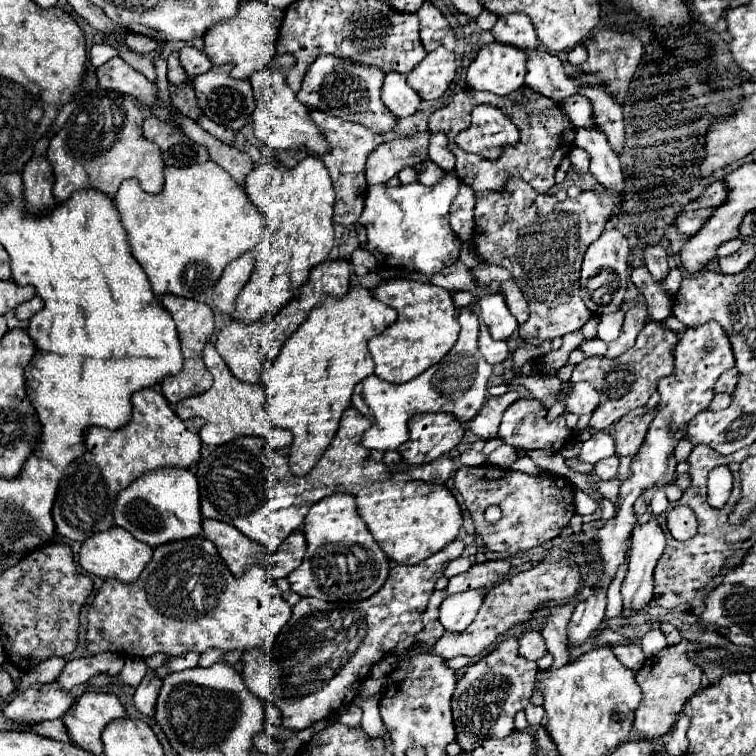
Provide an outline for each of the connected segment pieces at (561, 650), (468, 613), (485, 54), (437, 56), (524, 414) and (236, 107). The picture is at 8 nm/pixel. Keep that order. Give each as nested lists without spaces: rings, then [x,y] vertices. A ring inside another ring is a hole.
[[[594,587],[580,588],[578,596],[574,598],[574,602],[568,602],[564,606],[554,606],[552,612],[546,616],[546,624],[542,628],[542,636],[546,640],[548,652],[554,656],[554,664],[552,670],[564,666],[570,662],[570,648],[568,648],[568,636],[566,636],[566,626],[568,620],[572,618],[572,612],[576,608],[576,604],[580,600],[587,599],[594,593]]]
[[[466,590],[460,594],[448,594],[440,606],[440,622],[448,632],[464,632],[476,618],[482,606],[482,592]]]
[[[486,44],[468,68],[466,82],[474,90],[506,96],[524,86],[526,54],[508,44]]]
[[[440,46],[408,74],[408,86],[416,90],[422,100],[436,100],[448,90],[450,82],[454,80],[454,74],[454,54]]]
[[[522,398],[518,402],[514,402],[502,418],[500,424],[500,432],[498,438],[514,448],[528,448],[528,450],[536,450],[536,448],[544,448],[544,450],[552,450],[552,452],[560,452],[562,446],[566,446],[566,442],[572,438],[572,432],[566,428],[566,420],[564,416],[558,416],[554,422],[546,420],[546,408],[542,408],[542,404],[534,398]]]
[[[224,64],[224,66],[212,66],[206,74],[200,74],[192,80],[192,86],[196,90],[196,98],[198,98],[198,106],[202,108],[202,112],[214,120],[216,124],[228,126],[232,130],[240,130],[242,126],[246,126],[248,122],[252,122],[252,112],[256,108],[254,98],[252,98],[252,88],[248,80],[236,80],[230,76],[232,66]]]

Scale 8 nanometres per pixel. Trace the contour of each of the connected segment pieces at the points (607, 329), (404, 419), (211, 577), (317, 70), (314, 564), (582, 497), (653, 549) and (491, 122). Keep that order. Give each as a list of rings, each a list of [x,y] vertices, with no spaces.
[[[624,310],[614,312],[610,316],[604,316],[602,322],[598,324],[598,336],[600,336],[600,340],[604,340],[604,342],[616,340],[618,334],[620,334],[620,328],[622,328],[622,320],[624,320]]]
[[[462,308],[458,314],[458,322],[462,330],[454,348],[438,364],[428,368],[418,378],[410,380],[408,384],[392,384],[380,380],[378,376],[368,376],[360,384],[356,384],[352,394],[352,406],[372,422],[372,428],[362,438],[364,448],[380,452],[398,450],[398,446],[408,440],[408,420],[414,414],[448,412],[454,414],[454,418],[464,424],[472,420],[476,412],[480,412],[486,400],[488,380],[492,376],[492,364],[488,364],[478,350],[478,334],[480,334],[478,316],[472,310]]]
[[[188,538],[188,540],[178,540],[178,542],[172,542],[172,544],[162,544],[158,548],[154,548],[154,556],[150,560],[150,564],[142,570],[140,578],[134,582],[134,584],[122,584],[118,580],[106,580],[102,584],[102,588],[98,590],[98,594],[94,596],[94,602],[92,602],[92,608],[88,610],[88,632],[86,632],[86,646],[88,646],[88,652],[90,654],[100,654],[100,652],[116,652],[116,654],[122,654],[126,658],[134,656],[134,658],[148,658],[156,652],[162,652],[166,656],[182,656],[186,652],[196,652],[196,654],[204,654],[206,650],[210,648],[220,648],[222,652],[232,652],[232,650],[238,650],[238,652],[248,652],[252,648],[270,648],[280,632],[280,628],[290,620],[290,606],[288,602],[282,598],[282,592],[276,590],[272,578],[270,578],[270,572],[264,568],[264,566],[250,566],[246,570],[246,574],[242,578],[234,578],[228,570],[228,566],[224,564],[224,560],[218,556],[216,552],[216,546],[210,542],[210,540],[204,540],[204,538]]]
[[[332,54],[320,56],[306,72],[302,88],[298,92],[298,100],[306,104],[308,108],[318,108],[326,114],[332,114],[336,118],[358,122],[376,134],[384,134],[392,128],[396,128],[398,118],[388,112],[388,108],[380,100],[380,88],[382,88],[384,72],[380,68],[368,68],[360,64],[350,64],[348,60],[340,60]]]
[[[332,494],[310,506],[302,532],[308,548],[302,564],[288,576],[292,592],[324,602],[360,602],[384,586],[390,562],[362,524],[354,496]]]
[[[576,488],[576,512],[580,516],[588,516],[588,514],[594,514],[596,510],[598,510],[598,502],[592,496],[588,496],[586,492]]]
[[[650,518],[646,524],[638,524],[634,528],[632,548],[628,552],[628,572],[626,572],[626,578],[622,582],[622,616],[630,618],[630,616],[638,614],[640,610],[644,610],[652,602],[652,598],[654,598],[652,572],[656,568],[658,558],[664,552],[664,546],[666,546],[666,536],[660,530],[656,518]]]
[[[476,106],[472,112],[472,124],[468,130],[456,136],[456,144],[464,152],[478,154],[486,160],[498,160],[502,146],[515,146],[520,132],[518,128],[494,106]]]

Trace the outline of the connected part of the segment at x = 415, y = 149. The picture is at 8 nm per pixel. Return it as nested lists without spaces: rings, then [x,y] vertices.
[[[416,132],[414,136],[398,136],[390,142],[380,144],[366,164],[368,186],[384,184],[394,178],[402,168],[416,166],[428,156],[430,132]]]

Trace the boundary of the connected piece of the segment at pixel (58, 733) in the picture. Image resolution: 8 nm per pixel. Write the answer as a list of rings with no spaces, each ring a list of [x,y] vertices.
[[[56,718],[56,720],[48,720],[48,722],[40,722],[36,724],[34,728],[30,728],[32,732],[40,734],[40,736],[46,736],[50,740],[58,740],[58,742],[72,742],[72,738],[68,736],[66,732],[66,726],[62,722],[62,718]]]

